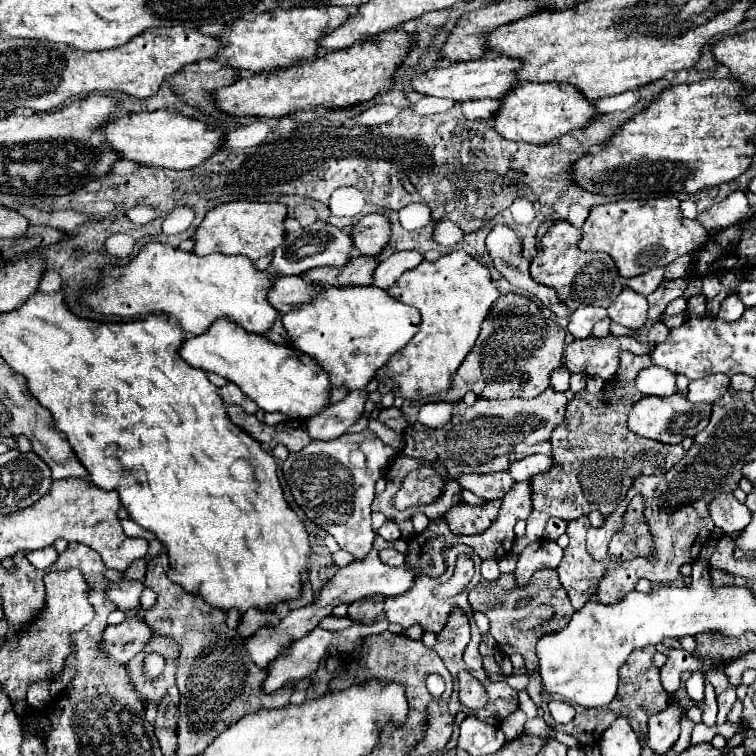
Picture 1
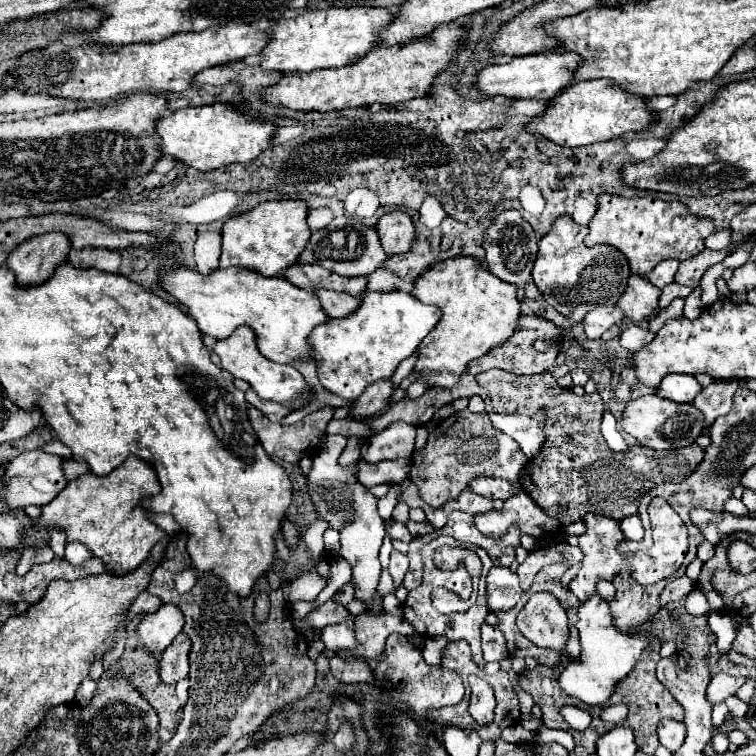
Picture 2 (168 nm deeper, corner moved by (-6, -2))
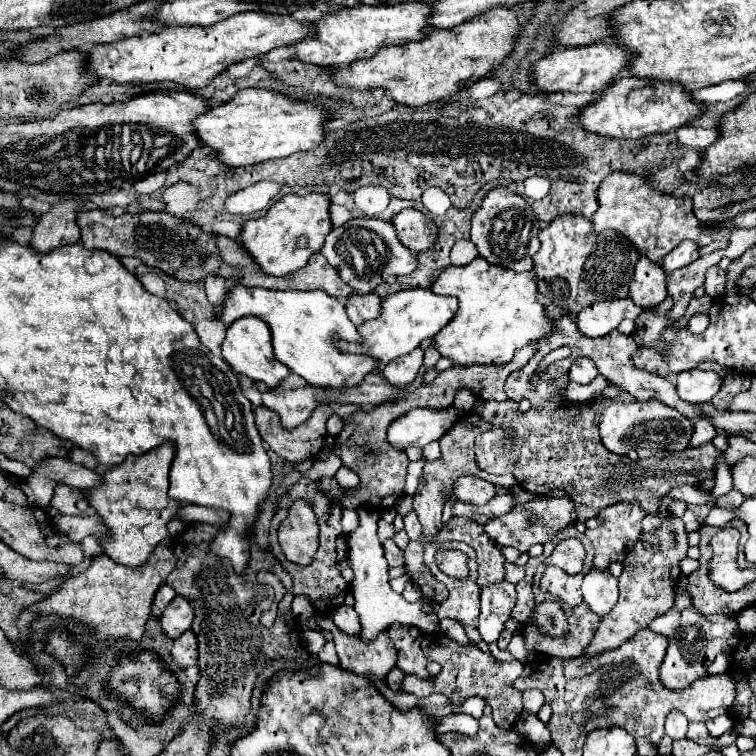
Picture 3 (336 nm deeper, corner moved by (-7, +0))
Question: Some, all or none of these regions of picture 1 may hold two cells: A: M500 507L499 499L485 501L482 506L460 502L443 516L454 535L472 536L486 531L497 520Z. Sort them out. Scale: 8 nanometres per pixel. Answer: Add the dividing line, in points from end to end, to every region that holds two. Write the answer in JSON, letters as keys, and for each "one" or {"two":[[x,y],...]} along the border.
{"A":"one"}

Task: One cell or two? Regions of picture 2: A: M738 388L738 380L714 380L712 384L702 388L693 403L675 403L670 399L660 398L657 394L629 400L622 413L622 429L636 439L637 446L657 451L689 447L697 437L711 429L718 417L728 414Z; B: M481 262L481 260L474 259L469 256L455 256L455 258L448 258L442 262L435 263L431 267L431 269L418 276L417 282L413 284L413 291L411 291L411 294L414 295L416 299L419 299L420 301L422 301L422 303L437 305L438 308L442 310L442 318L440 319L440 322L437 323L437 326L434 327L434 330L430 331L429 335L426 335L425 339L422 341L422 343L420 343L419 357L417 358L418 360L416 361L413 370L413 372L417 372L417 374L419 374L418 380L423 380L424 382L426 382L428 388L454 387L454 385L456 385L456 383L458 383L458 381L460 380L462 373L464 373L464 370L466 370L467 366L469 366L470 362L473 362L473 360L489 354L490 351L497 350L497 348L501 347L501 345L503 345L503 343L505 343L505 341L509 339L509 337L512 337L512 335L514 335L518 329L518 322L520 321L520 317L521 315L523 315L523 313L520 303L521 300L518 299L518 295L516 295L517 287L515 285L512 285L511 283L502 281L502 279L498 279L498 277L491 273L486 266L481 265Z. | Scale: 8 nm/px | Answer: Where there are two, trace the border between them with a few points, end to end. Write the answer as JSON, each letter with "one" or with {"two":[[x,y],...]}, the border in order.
{"A":{"two":[[692,403],[702,415],[701,426],[705,431]]},"B":"one"}

